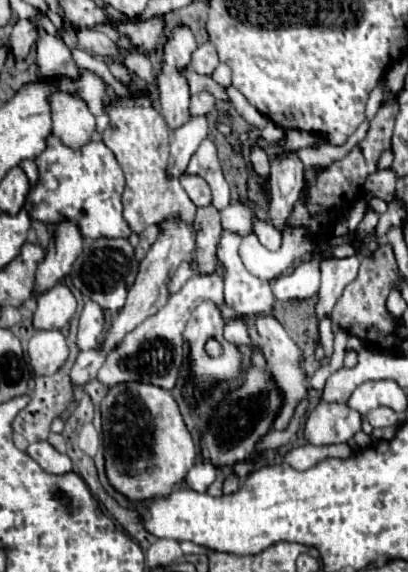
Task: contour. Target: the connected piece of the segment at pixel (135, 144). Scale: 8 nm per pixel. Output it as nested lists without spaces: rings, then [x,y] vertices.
[[[111,105],[107,109],[109,113],[109,127],[103,131],[103,143],[115,153],[119,167],[125,173],[125,191],[123,191],[123,217],[133,233],[141,233],[145,227],[153,223],[163,223],[167,219],[181,219],[185,223],[193,223],[197,207],[191,203],[189,195],[181,187],[179,179],[167,175],[169,165],[169,127],[161,113],[155,111],[151,105]]]

